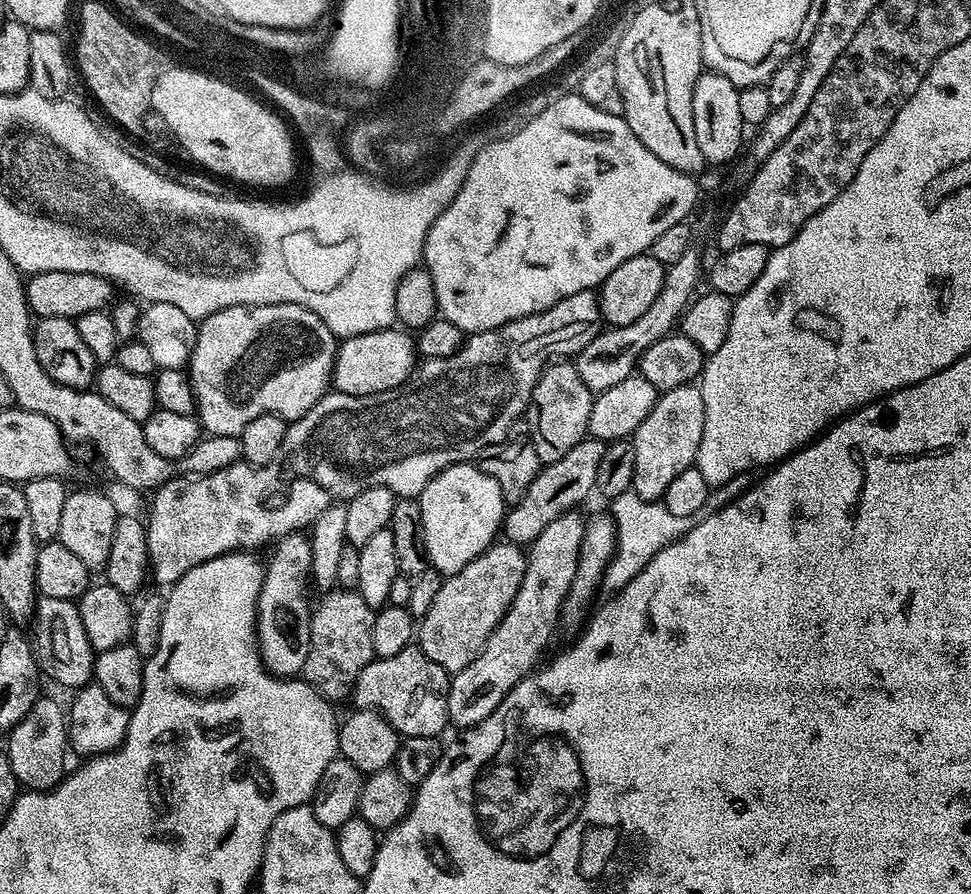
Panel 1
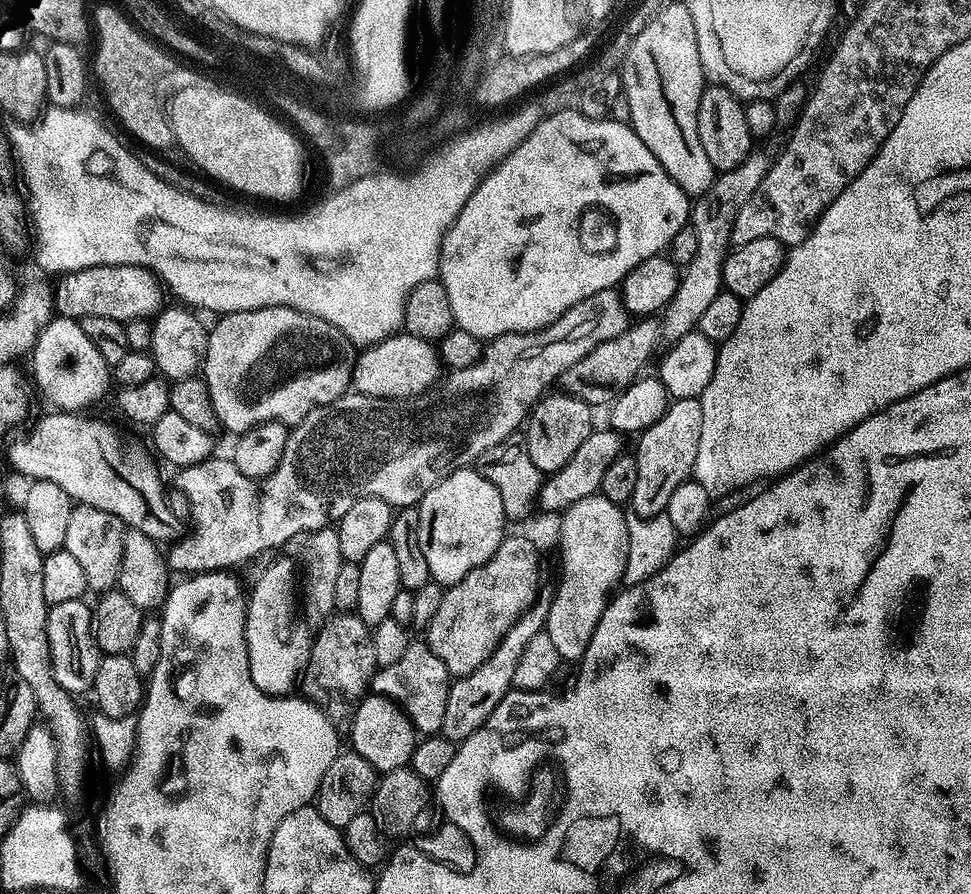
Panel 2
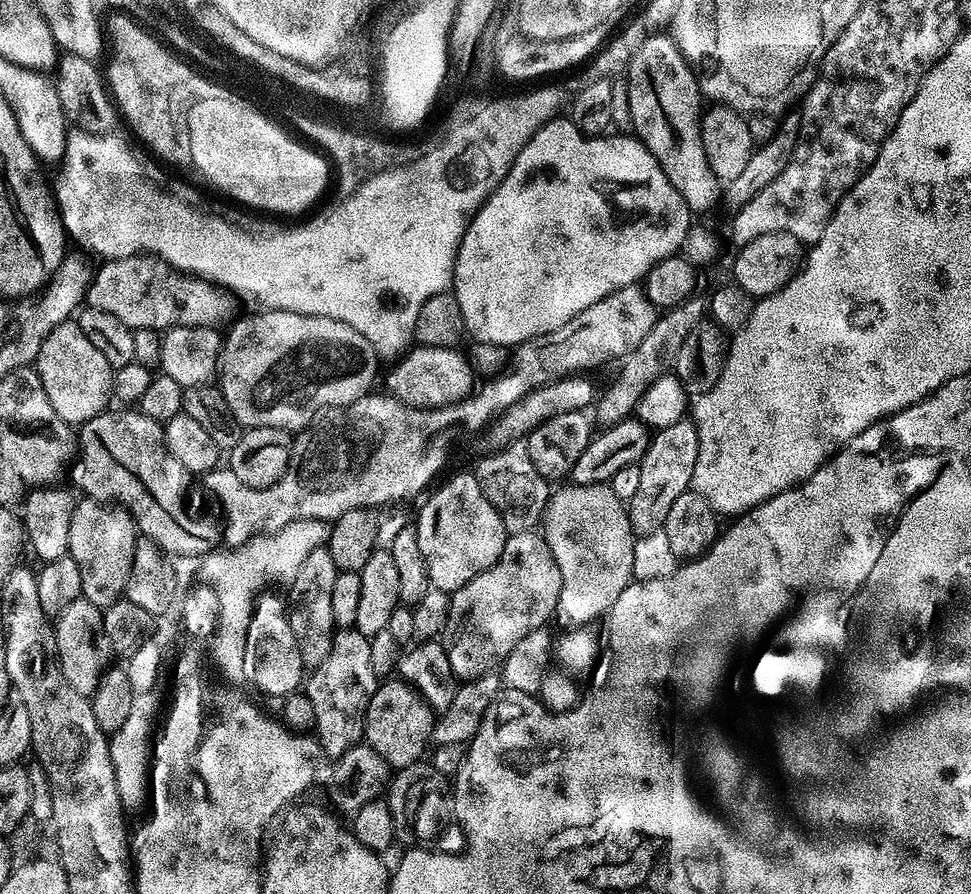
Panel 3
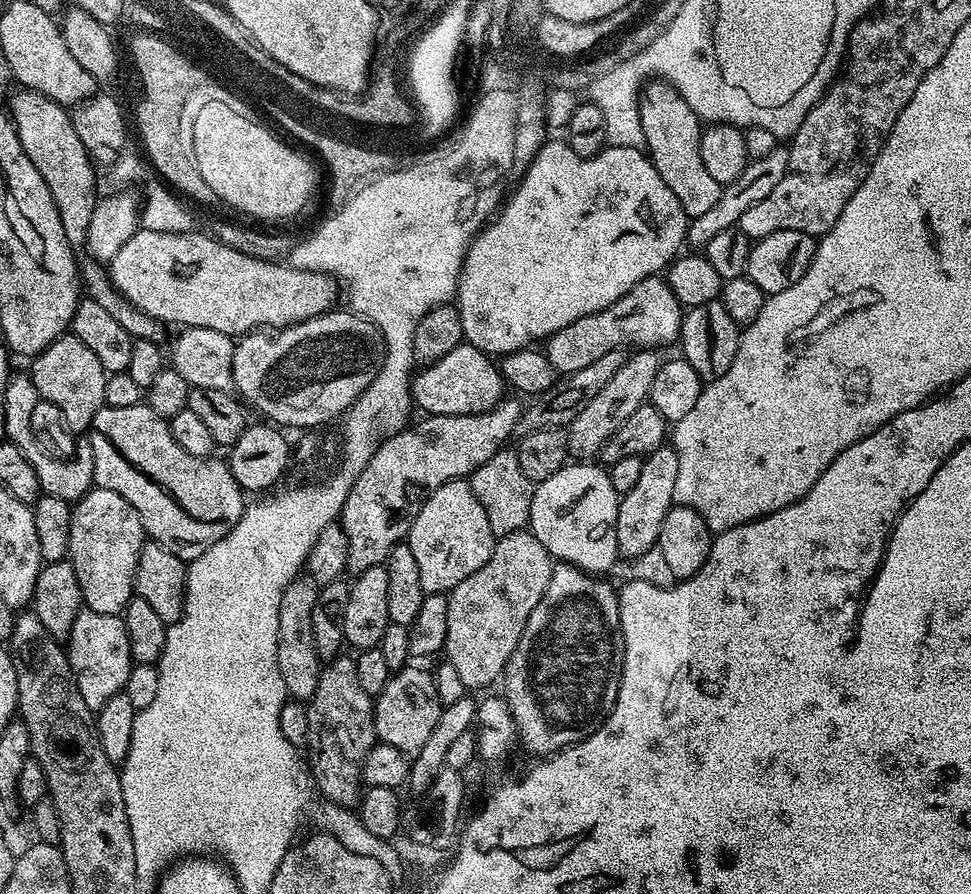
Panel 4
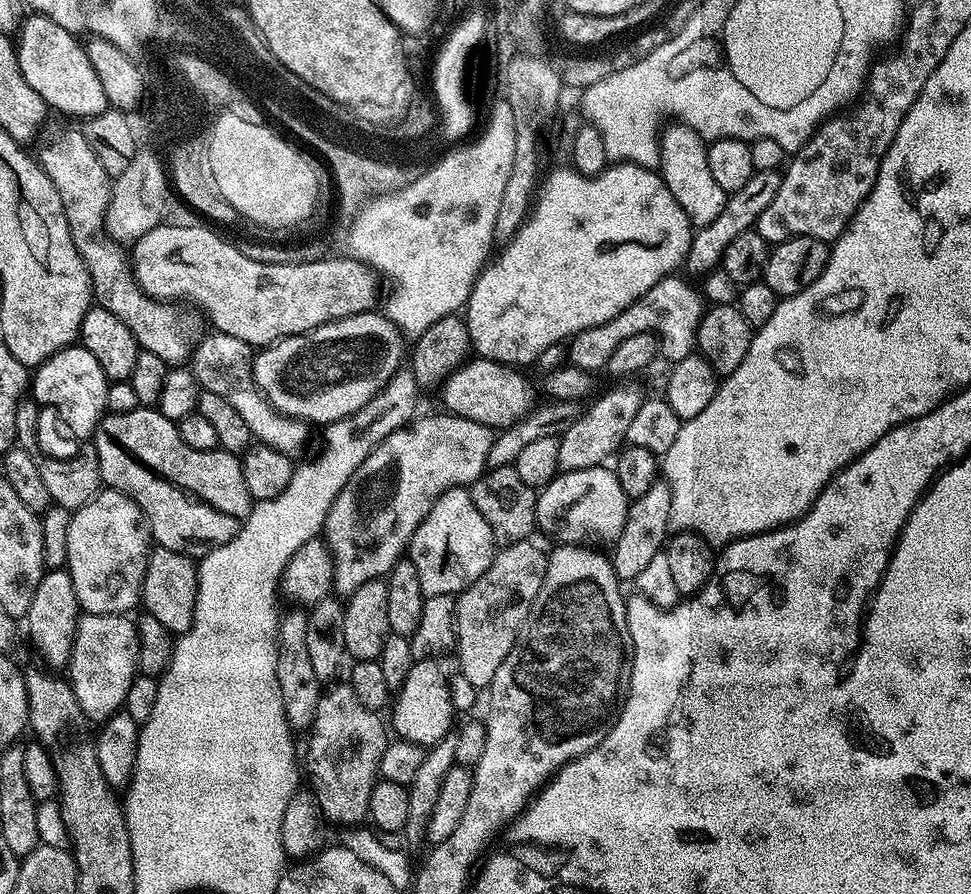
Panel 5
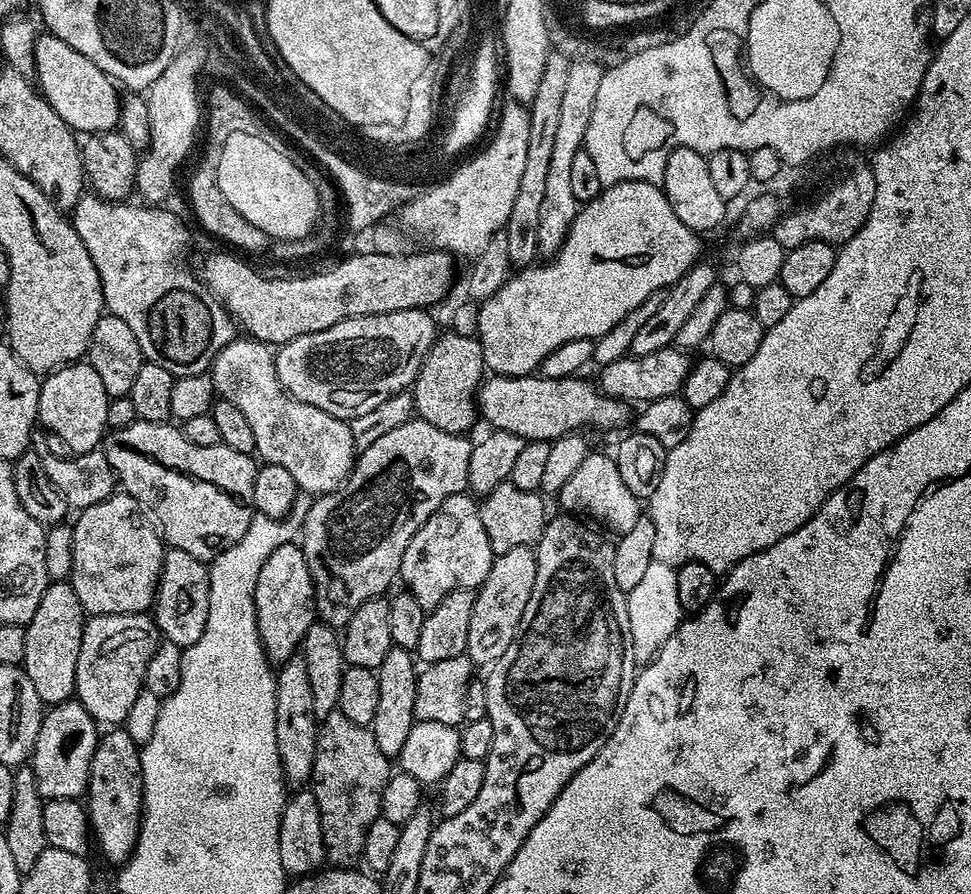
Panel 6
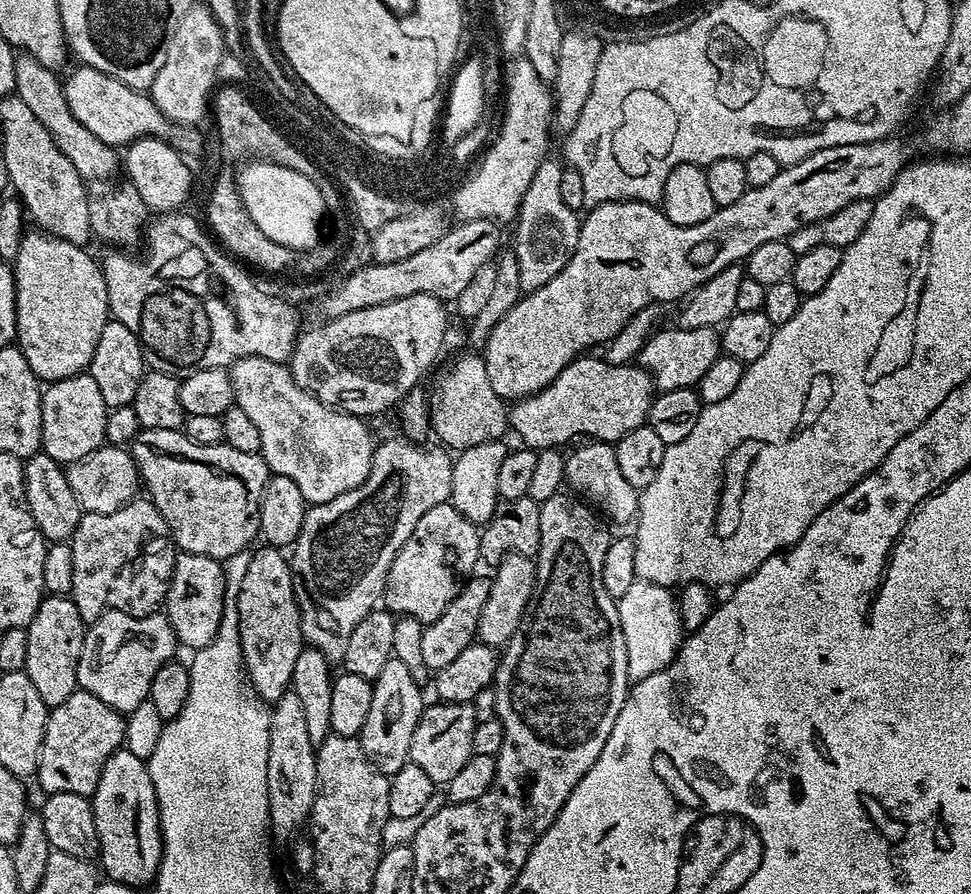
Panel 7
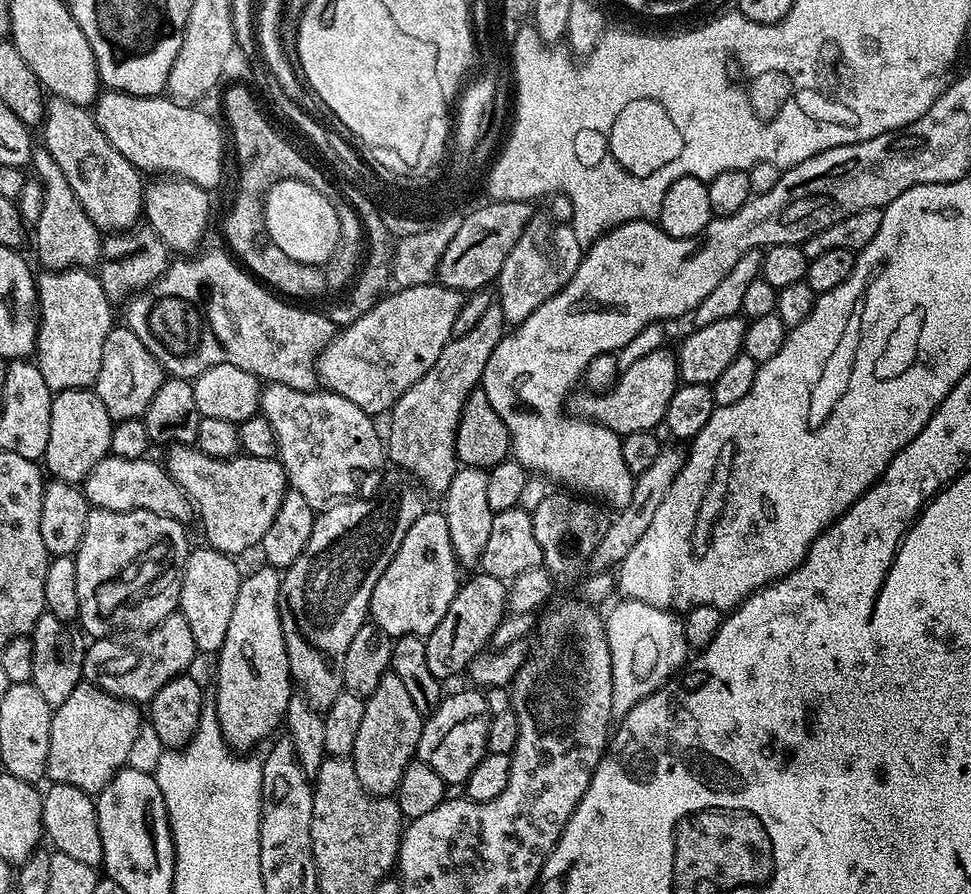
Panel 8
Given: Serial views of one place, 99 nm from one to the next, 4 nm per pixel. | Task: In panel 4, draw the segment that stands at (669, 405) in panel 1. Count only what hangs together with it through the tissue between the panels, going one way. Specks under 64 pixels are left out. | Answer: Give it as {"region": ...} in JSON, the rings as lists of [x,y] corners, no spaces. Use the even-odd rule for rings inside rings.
{"region":[[[665,446],[643,457],[642,475],[634,485],[634,490],[623,493],[618,506],[616,523],[616,541],[620,556],[631,562],[646,550],[657,547],[660,543],[662,518],[674,506],[674,482],[678,482],[678,454],[676,449]]]}

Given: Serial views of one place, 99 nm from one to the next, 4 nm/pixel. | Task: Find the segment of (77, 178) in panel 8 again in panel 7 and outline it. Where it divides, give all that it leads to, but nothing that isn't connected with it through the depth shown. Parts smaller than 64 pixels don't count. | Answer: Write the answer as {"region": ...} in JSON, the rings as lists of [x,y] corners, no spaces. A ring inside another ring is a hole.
{"region":[[[19,53],[16,58],[15,95],[20,96],[22,102],[26,102],[29,110],[38,117],[38,122],[42,122],[46,130],[50,130],[50,134],[58,142],[58,148],[62,150],[62,154],[66,154],[66,158],[70,158],[70,162],[74,162],[74,170],[78,170],[82,179],[86,182],[108,179],[111,181],[113,179],[111,176],[116,171],[119,173],[122,168],[122,160],[117,149],[111,144],[102,142],[98,134],[90,134],[90,130],[82,126],[82,122],[74,116],[66,102],[61,77],[56,76],[59,75],[53,69],[42,66],[42,62],[38,62],[32,55]]]}

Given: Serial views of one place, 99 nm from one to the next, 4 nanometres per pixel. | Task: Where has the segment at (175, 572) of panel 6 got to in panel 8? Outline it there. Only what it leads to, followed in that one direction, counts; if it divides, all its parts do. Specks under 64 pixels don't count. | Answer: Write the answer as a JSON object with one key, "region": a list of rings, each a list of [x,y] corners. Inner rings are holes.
{"region":[[[207,546],[193,547],[188,553],[182,570],[180,607],[178,611],[186,618],[190,634],[194,634],[197,653],[219,653],[222,642],[226,642],[226,630],[230,626],[230,614],[234,614],[234,601],[238,598],[238,586],[242,571],[237,561],[225,552]]]}

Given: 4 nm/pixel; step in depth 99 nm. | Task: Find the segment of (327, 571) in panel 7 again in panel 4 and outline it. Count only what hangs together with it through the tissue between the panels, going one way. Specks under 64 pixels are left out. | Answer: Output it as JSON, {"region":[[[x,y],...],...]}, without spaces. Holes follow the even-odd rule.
{"region":[[[505,398],[499,404],[495,404],[489,412],[482,414],[425,415],[421,424],[413,423],[406,426],[383,441],[380,449],[372,455],[370,462],[366,462],[366,466],[358,474],[338,517],[338,523],[343,528],[348,543],[347,571],[355,574],[370,570],[370,566],[384,564],[390,550],[394,550],[394,546],[407,537],[410,526],[426,498],[434,490],[438,490],[438,486],[451,480],[467,478],[472,475],[475,468],[482,466],[482,462],[486,462],[486,458],[494,458],[494,454],[509,443],[508,435],[516,432],[516,423],[520,420],[521,411],[522,404]]]}

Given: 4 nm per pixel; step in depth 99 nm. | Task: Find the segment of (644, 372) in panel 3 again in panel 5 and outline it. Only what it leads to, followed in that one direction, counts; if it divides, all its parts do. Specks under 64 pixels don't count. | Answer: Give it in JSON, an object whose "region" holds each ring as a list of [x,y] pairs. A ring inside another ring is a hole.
{"region":[[[612,388],[609,392],[598,396],[587,405],[589,408],[585,412],[583,409],[577,415],[576,421],[565,432],[560,433],[558,437],[560,472],[599,468],[607,461],[604,459],[608,455],[611,457],[627,441],[630,422],[633,420],[634,414],[638,414],[642,403],[642,395],[640,396],[639,390],[636,388]]]}

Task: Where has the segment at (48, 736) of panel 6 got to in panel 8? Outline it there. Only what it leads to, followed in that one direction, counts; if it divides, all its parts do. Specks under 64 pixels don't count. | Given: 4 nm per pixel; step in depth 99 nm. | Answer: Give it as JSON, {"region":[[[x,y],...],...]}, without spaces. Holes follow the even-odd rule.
{"region":[[[81,682],[74,694],[70,694],[70,698],[66,698],[66,702],[53,711],[47,779],[53,784],[78,786],[78,790],[83,792],[99,794],[116,777],[117,772],[127,765],[130,746],[142,723],[141,709],[139,712],[136,708],[139,707],[131,700],[123,700],[121,696],[103,692],[94,684]]]}

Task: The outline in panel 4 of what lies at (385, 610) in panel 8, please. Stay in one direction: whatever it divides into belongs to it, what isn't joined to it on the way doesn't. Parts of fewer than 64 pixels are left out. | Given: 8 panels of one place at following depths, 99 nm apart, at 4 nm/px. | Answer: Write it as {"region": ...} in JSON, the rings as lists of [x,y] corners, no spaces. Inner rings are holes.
{"region":[[[467,479],[451,480],[438,490],[434,490],[427,498],[426,502],[418,510],[414,522],[410,526],[406,537],[406,543],[410,546],[414,558],[418,561],[418,571],[422,578],[422,586],[425,593],[451,592],[462,578],[470,578],[474,570],[478,570],[490,558],[494,537],[490,530],[490,522],[486,518],[486,510],[482,510],[482,502],[474,498],[474,490],[469,486]]]}

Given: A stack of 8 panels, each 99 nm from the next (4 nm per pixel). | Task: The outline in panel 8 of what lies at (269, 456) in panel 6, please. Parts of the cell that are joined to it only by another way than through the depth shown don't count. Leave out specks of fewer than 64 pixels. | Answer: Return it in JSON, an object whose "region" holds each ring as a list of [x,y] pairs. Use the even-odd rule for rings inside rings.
{"region":[[[285,384],[263,385],[260,393],[260,412],[272,423],[276,435],[276,451],[288,483],[314,510],[320,510],[328,502],[343,501],[345,498],[367,498],[380,487],[382,469],[386,464],[386,444],[382,432],[376,429],[377,421],[363,412],[350,398],[342,398],[327,390],[303,392]],[[312,428],[320,428],[312,436]],[[381,467],[381,468],[380,468]]]}

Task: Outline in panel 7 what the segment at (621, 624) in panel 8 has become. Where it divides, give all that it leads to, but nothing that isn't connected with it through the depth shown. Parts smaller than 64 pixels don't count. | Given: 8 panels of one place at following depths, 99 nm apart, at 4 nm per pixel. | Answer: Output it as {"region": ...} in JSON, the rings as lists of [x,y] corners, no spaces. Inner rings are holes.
{"region":[[[637,579],[618,601],[618,618],[622,622],[622,634],[626,638],[626,662],[628,679],[645,680],[662,671],[675,660],[682,643],[680,611],[676,608],[677,597],[669,589]]]}

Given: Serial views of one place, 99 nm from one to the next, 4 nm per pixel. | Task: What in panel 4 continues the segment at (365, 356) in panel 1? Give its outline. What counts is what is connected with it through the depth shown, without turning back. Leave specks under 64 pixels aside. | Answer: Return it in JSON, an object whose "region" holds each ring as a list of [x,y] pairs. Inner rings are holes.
{"region":[[[461,342],[438,362],[423,365],[412,377],[412,403],[429,416],[465,416],[489,412],[505,399],[506,385],[500,369],[489,353]]]}

